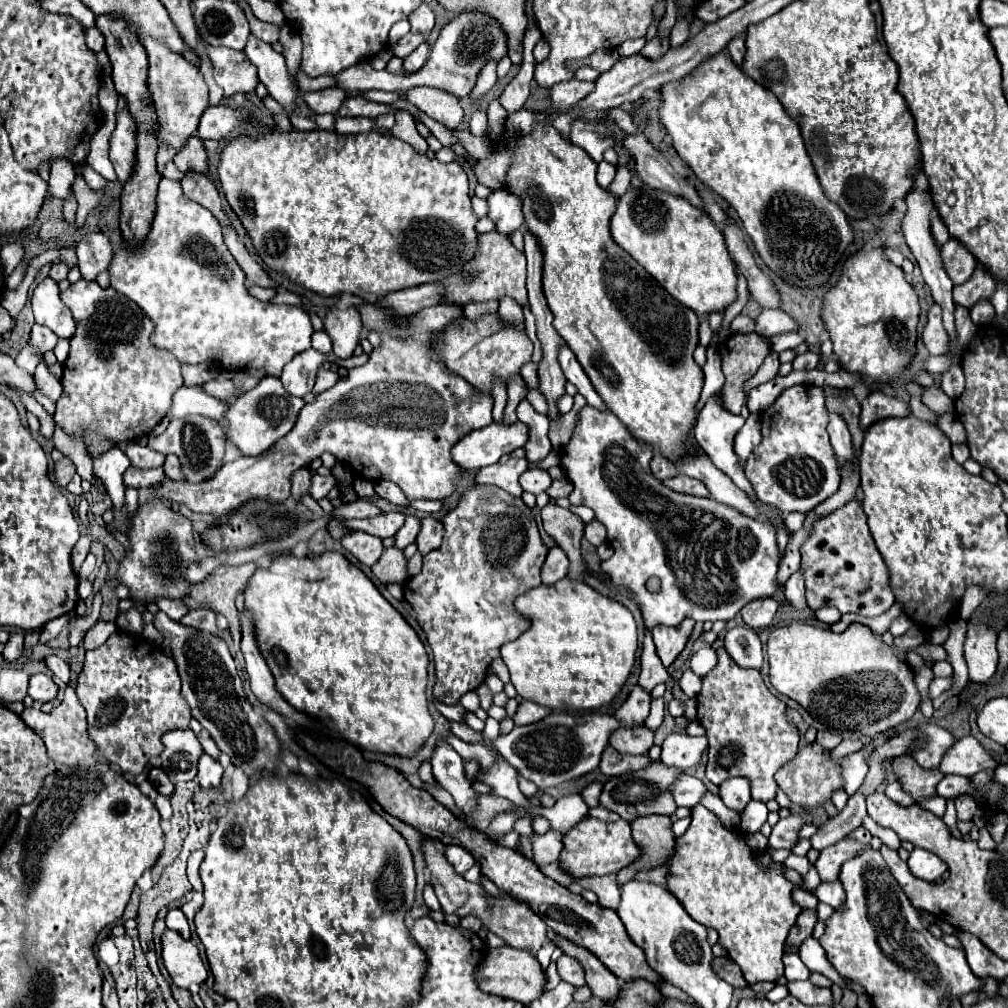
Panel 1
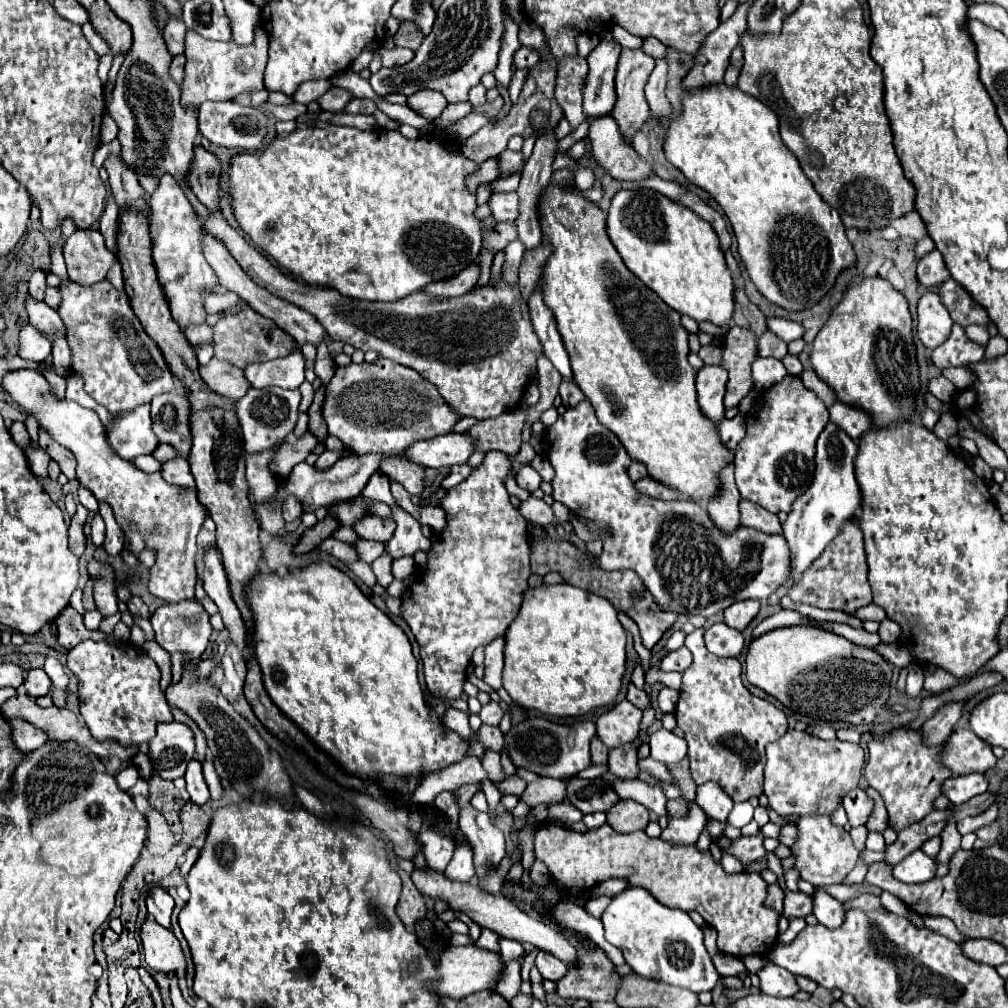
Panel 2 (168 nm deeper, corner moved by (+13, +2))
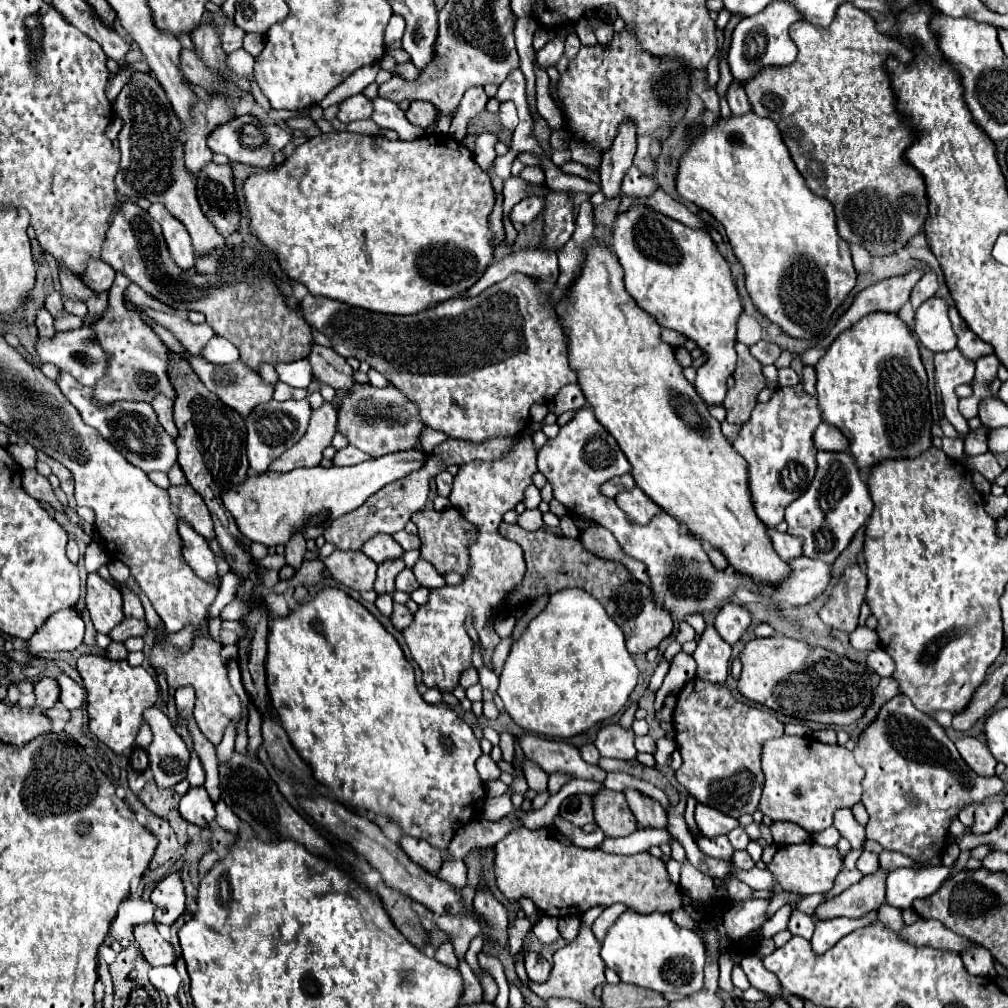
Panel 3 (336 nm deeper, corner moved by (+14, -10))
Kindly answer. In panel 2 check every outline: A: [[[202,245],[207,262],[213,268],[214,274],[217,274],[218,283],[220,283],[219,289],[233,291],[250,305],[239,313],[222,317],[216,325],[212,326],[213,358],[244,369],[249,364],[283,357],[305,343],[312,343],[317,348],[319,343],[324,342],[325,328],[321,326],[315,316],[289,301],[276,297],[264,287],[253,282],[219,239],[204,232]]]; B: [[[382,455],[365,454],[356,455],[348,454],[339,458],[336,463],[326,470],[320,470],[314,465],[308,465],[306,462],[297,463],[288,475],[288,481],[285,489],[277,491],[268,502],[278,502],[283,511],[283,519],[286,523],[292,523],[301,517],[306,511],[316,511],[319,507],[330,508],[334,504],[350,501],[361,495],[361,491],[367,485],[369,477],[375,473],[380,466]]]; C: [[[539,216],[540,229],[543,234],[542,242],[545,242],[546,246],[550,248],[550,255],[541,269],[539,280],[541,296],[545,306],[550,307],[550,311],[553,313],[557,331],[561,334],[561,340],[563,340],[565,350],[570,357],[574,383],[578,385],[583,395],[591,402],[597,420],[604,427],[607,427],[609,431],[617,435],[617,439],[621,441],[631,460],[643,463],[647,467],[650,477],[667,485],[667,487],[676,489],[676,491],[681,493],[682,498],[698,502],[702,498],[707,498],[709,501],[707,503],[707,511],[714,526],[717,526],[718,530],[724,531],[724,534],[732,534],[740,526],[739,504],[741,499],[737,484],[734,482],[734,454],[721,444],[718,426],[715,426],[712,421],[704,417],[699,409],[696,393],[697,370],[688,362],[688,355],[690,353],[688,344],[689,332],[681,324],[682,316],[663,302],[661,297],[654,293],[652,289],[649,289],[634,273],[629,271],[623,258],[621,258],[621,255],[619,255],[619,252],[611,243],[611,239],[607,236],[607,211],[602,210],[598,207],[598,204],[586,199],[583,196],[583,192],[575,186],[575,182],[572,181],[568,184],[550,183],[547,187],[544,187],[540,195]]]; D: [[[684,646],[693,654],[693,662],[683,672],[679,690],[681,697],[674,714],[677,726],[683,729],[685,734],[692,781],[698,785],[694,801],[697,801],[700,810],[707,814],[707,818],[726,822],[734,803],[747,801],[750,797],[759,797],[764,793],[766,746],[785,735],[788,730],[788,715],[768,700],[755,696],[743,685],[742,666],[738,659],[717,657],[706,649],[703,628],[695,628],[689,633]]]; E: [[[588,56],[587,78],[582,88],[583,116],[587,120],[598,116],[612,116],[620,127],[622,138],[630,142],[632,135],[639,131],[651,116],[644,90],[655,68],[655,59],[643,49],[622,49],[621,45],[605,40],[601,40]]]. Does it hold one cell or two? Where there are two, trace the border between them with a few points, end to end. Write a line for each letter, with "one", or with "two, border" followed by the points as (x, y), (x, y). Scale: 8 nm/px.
A: two, border (249, 306), (266, 318), (270, 318), (299, 346)
B: two, border (281, 504), (292, 494), (299, 501), (303, 509)
C: two, border (733, 460), (717, 474), (717, 490), (711, 497), (707, 498)
D: two, border (698, 786), (705, 781), (715, 781), (734, 802)
E: two, border (622, 49), (615, 68), (614, 91), (616, 97), (609, 114)

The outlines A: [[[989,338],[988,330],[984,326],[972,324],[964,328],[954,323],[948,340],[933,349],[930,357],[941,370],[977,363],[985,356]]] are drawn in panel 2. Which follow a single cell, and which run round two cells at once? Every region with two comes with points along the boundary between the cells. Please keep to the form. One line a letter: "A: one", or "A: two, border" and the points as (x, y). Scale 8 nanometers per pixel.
A: two, border (964, 328), (968, 338), (985, 346)

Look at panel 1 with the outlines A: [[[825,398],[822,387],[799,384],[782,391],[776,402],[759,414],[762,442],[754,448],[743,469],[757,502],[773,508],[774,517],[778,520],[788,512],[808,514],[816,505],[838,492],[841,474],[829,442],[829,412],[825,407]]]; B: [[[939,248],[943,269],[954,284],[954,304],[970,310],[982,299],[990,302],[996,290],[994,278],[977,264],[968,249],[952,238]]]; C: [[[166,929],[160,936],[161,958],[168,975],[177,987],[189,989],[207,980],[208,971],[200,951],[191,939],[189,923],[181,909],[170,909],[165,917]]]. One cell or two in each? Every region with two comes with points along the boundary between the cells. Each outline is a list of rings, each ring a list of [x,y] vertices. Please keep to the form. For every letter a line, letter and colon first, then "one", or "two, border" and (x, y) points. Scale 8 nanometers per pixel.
A: one
B: two, border (977, 264), (971, 275), (964, 282), (954, 284)
C: two, border (166, 928), (178, 932), (189, 940)

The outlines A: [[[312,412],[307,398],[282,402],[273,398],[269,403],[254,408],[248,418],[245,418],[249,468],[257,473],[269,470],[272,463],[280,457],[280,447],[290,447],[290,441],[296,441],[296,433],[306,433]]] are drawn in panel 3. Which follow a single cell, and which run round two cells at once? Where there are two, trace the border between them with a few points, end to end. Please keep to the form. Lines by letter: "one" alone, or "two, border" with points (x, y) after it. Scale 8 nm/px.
A: one

